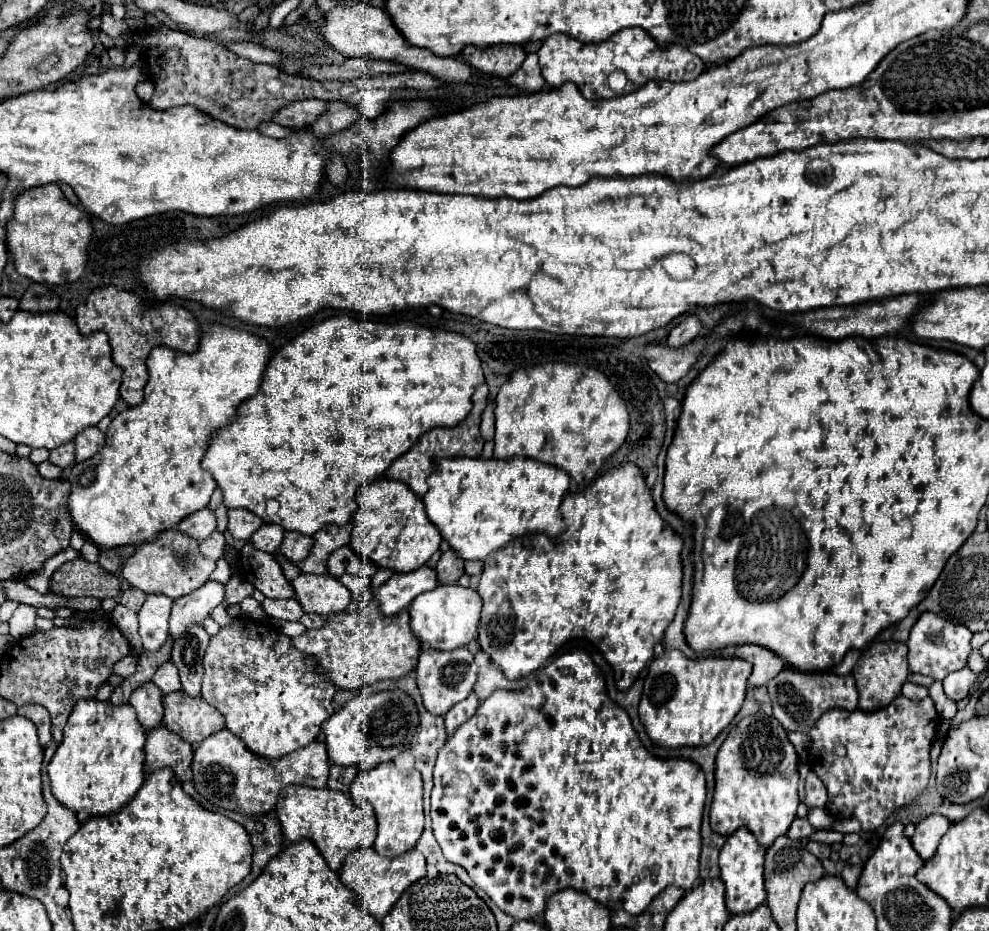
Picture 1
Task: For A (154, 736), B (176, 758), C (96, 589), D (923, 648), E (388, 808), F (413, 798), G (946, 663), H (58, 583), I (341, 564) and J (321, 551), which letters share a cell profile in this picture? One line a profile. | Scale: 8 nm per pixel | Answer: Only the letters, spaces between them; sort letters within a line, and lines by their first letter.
A B
C H
D G
E F
I
J

